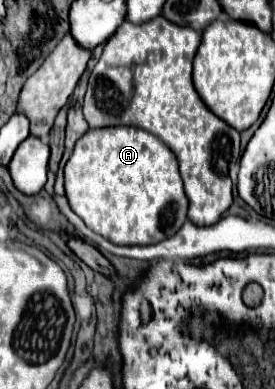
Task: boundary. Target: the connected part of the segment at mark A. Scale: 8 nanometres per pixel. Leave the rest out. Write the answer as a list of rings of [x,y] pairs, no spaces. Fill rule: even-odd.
[[[126,125],[90,129],[76,141],[74,153],[64,167],[66,197],[70,207],[98,235],[116,245],[152,245],[172,237],[188,219],[188,197],[184,193],[176,155],[156,135]]]

